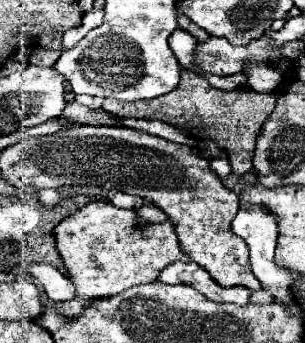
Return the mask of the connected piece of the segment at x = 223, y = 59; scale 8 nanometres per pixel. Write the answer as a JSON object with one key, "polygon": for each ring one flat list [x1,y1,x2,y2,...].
{"polygon":[[209,36,205,42,199,42,195,48,195,66,205,74,231,76,243,70,247,62,269,62,271,40,267,36,247,44,233,46,225,38]]}

